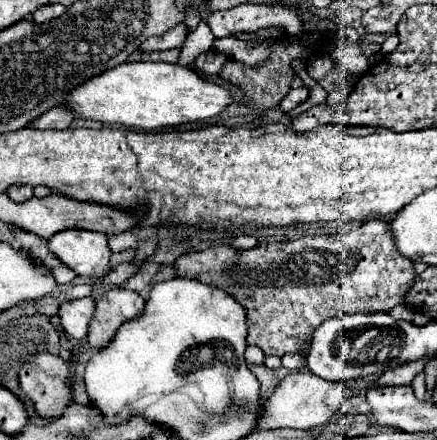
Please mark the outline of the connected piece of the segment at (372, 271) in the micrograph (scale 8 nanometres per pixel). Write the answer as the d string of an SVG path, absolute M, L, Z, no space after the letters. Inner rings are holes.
M371 219L347 235L315 235L285 243L261 243L253 249L227 249L227 245L219 243L199 253L177 257L173 267L177 277L197 279L233 295L247 311L247 343L261 347L265 355L277 357L297 353L301 343L311 337L325 319L351 313L389 311L395 305L401 305L415 279L413 261L397 253L389 223L379 219Z

